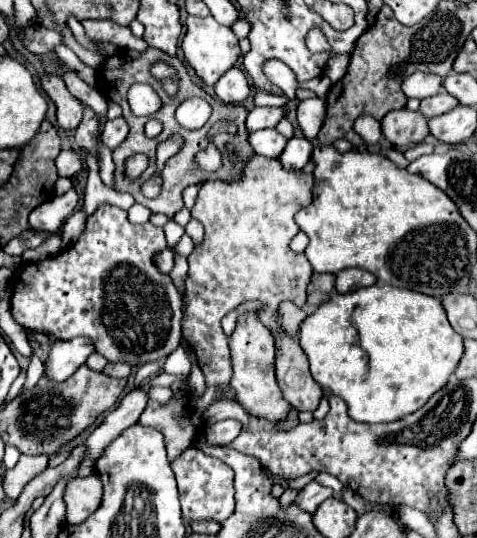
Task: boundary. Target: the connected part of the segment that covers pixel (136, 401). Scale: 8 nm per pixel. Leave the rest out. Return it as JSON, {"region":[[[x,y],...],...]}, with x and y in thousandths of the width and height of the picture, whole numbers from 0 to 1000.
{"region":[[[287,719],[275,730],[266,730],[258,738],[258,745],[249,749],[249,757],[229,764],[220,783],[182,812],[182,820],[178,820],[182,849],[178,849],[178,857],[170,861],[170,868],[166,868],[166,875],[157,883],[191,883],[199,875],[195,864],[199,864],[203,849],[212,849],[216,835],[241,812],[249,812],[249,805],[258,797],[266,797],[266,794],[275,794],[275,790],[283,790],[291,783],[291,775],[304,764],[308,749],[312,749],[312,730],[304,723]]]}

